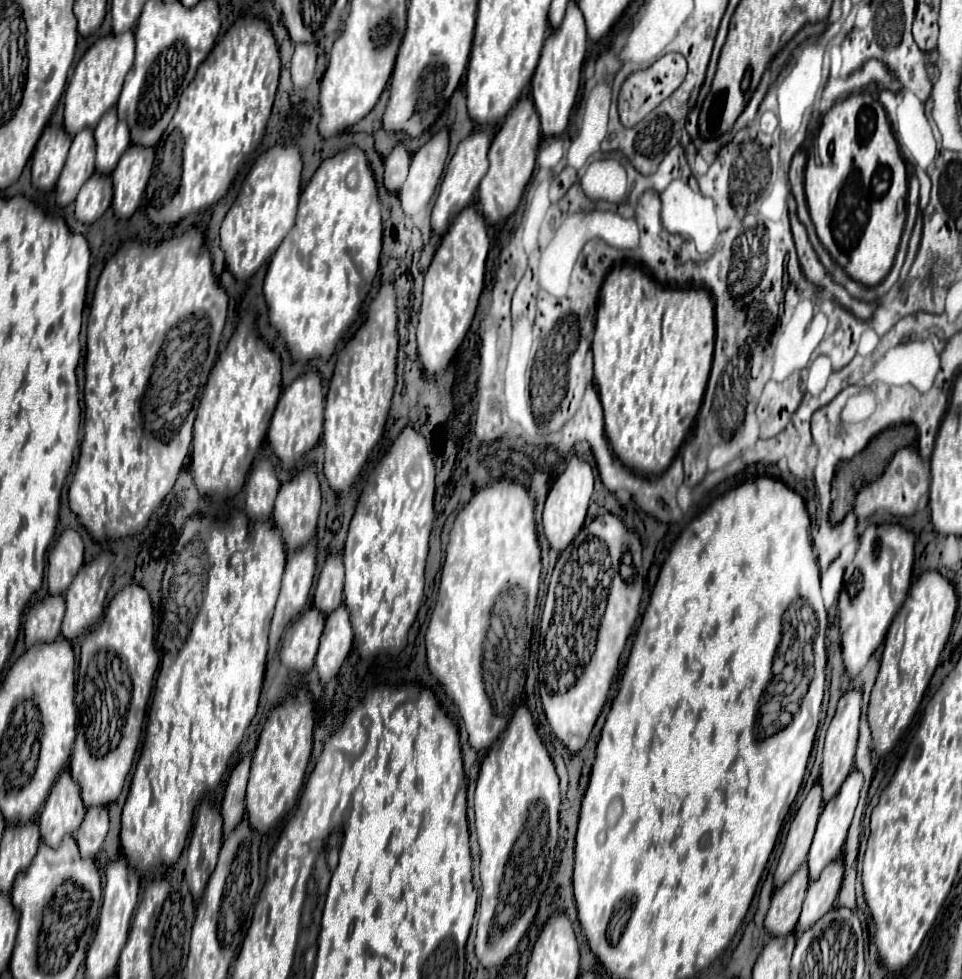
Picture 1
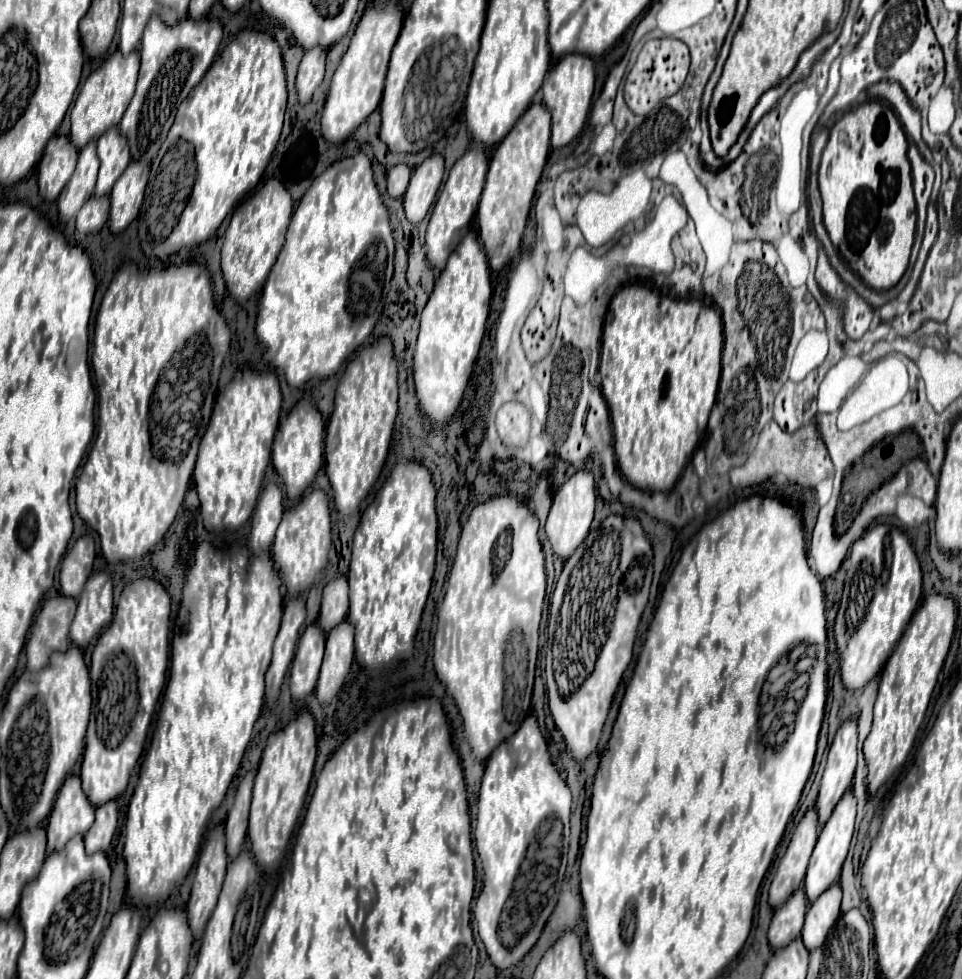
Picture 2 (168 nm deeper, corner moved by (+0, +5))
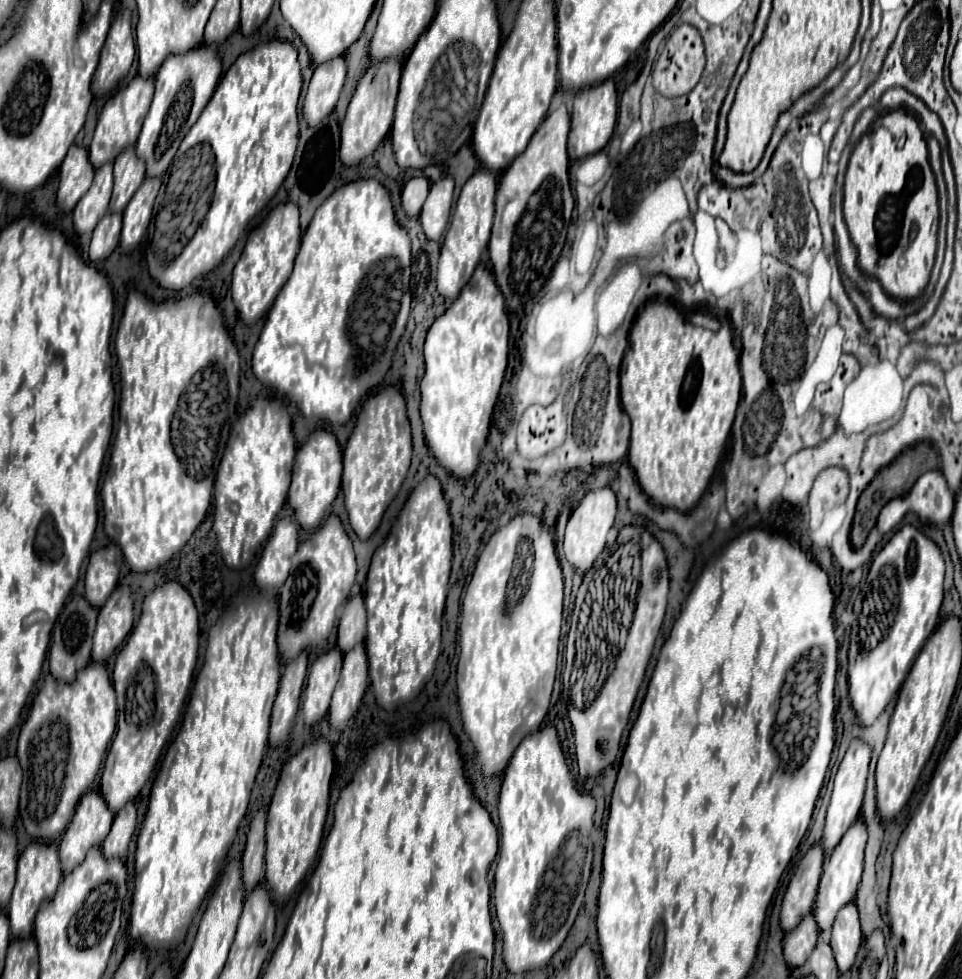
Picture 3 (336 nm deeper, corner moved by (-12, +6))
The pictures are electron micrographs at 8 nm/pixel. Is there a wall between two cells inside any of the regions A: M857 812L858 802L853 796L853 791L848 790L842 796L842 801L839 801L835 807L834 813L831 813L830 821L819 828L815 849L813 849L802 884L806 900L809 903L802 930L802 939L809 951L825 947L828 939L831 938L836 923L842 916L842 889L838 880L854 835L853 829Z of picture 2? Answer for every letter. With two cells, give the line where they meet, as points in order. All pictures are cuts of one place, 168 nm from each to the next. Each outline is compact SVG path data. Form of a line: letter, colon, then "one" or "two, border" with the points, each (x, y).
A: two, border (837, 883), (832, 884), (809, 904)

